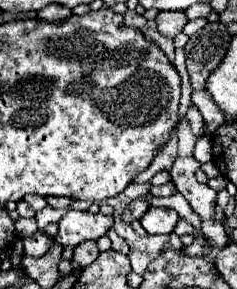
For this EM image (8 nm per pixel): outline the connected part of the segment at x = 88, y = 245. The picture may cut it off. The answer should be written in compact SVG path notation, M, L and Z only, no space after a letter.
M84 242L84 244L80 244L80 246L74 248L74 258L72 260L78 266L86 268L86 266L90 266L98 258L98 254L100 254L100 250L98 250L96 242Z

